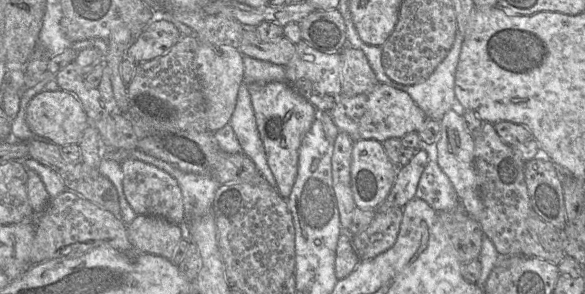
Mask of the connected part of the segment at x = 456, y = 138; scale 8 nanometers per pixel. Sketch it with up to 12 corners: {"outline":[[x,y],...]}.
{"outline":[[454,110],[440,121],[437,162],[462,208],[479,221],[484,205],[475,138]]}

